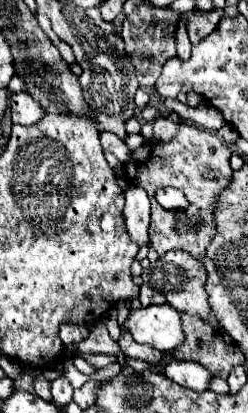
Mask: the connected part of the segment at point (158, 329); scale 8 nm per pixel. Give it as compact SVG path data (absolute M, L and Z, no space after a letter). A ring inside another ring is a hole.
M169 303L133 309L123 323L137 343L153 345L159 351L171 351L181 345L185 335L181 329L181 313Z

